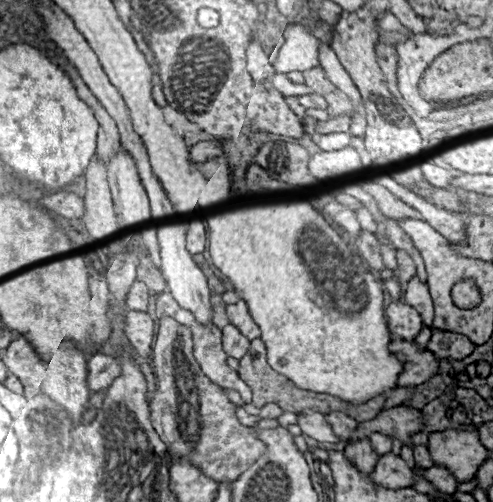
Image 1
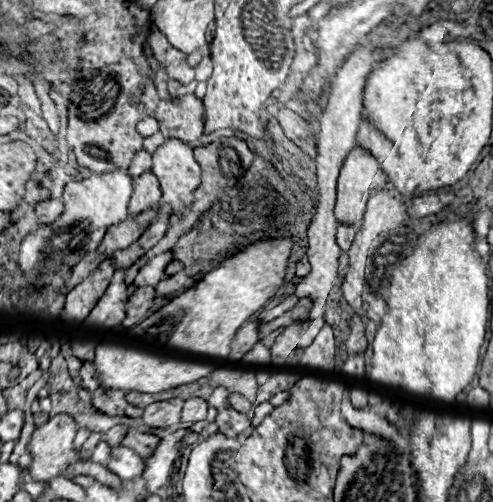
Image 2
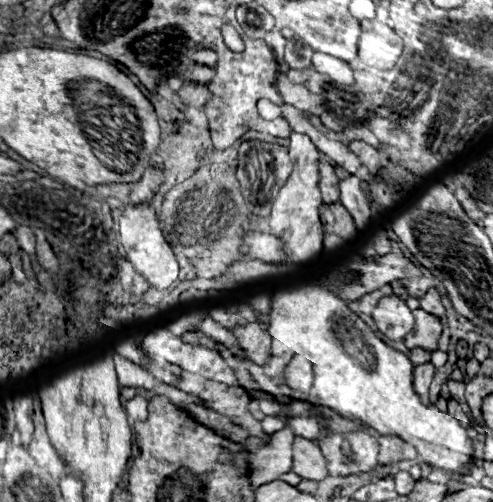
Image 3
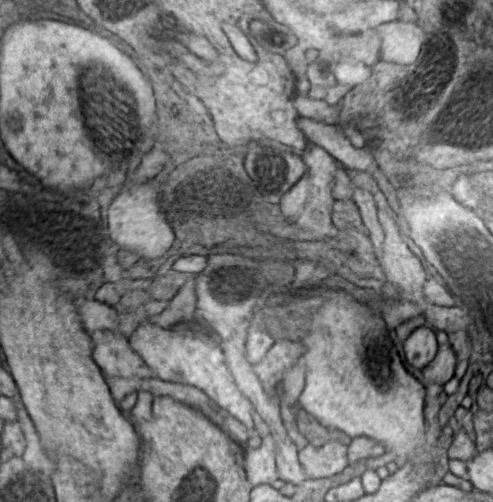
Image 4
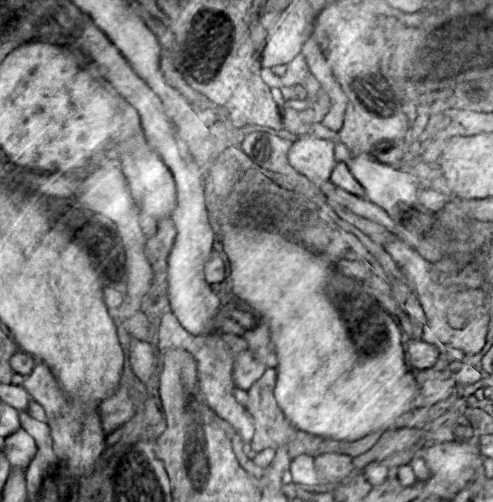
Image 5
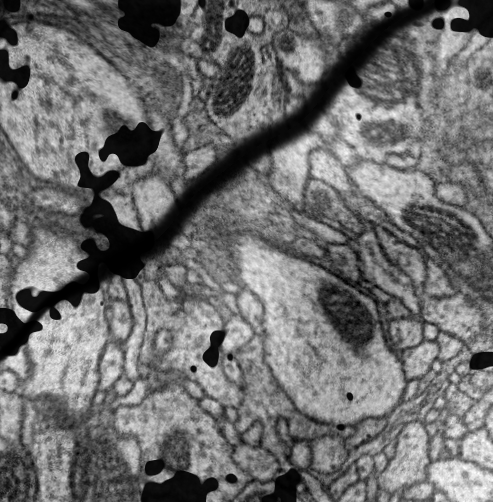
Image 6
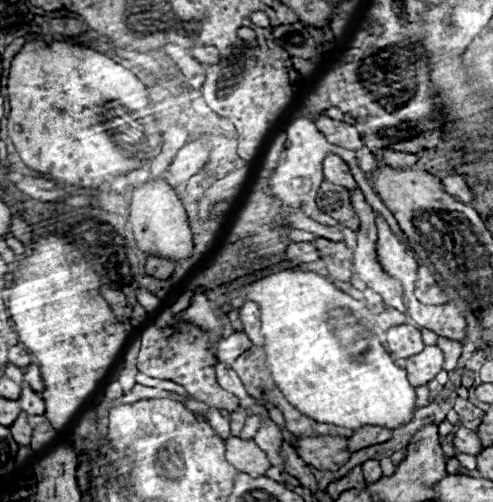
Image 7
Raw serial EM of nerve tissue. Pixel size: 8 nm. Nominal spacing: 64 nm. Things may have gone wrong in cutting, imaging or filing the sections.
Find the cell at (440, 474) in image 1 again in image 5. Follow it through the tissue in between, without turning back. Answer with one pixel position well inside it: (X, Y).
(427, 489)

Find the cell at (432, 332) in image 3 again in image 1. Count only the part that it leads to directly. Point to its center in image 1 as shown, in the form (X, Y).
(420, 365)

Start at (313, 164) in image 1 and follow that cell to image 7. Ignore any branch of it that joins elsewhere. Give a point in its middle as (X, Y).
(298, 177)

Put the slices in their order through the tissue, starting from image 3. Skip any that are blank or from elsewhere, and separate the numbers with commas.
3, 4, 7, 6, 2, 5, 1

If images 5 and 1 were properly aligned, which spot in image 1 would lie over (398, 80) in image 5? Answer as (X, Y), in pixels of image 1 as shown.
(413, 97)

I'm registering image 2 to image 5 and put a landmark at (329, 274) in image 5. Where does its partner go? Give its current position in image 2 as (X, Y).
(192, 287)

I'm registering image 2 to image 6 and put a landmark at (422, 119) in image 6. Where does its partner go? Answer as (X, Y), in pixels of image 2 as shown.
(60, 133)

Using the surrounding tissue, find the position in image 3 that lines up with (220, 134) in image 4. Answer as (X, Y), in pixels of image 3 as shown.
(215, 143)

